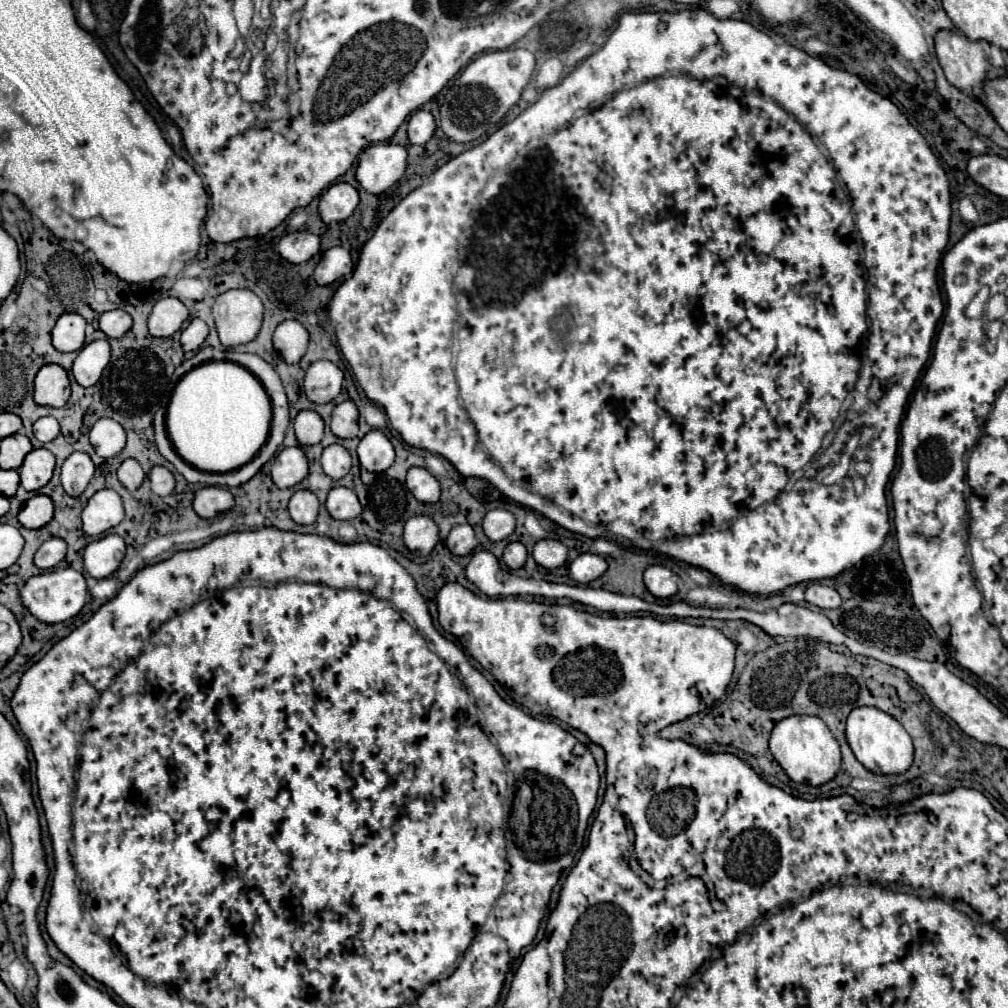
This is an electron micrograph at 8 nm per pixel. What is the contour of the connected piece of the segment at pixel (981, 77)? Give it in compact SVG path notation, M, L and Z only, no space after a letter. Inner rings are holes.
M939 29L935 33L935 55L937 55L939 65L945 71L947 81L961 91L969 91L977 99L983 97L983 83L987 77L999 77L1005 73L1003 67L993 67L989 63L989 43L987 41L983 39L969 41L957 29Z

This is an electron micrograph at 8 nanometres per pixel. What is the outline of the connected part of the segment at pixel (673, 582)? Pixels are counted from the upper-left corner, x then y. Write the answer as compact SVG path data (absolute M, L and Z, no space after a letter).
M653 565L653 567L645 569L643 581L645 581L647 589L659 599L667 599L667 597L675 595L679 589L679 585L677 585L679 577L671 569L661 567L661 565Z

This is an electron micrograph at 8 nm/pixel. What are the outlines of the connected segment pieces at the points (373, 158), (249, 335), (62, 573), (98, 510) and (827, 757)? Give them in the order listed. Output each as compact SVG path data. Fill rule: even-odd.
M395 143L367 147L359 155L357 181L367 193L383 193L397 183L407 169L407 149Z
M229 289L215 299L213 317L221 343L235 347L257 337L263 321L263 303L249 289Z
M71 567L55 569L55 571L47 571L47 573L29 577L27 583L19 589L19 597L21 597L21 603L25 605L25 609L35 619L39 619L43 623L61 623L61 621L75 617L83 609L83 605L87 601L87 585L79 571L75 571Z
M101 489L85 505L83 513L83 531L87 535L101 535L107 529L115 527L123 519L123 503L117 491Z
M791 715L777 721L771 731L769 749L775 761L795 783L809 783L809 785L827 783L841 767L841 751L837 739L825 727L825 723L813 715Z

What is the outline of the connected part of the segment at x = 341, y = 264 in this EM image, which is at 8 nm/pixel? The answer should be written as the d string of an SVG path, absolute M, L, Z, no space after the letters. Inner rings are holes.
M331 247L323 253L321 261L315 267L315 281L319 285L331 285L337 279L349 275L353 271L351 255L345 247Z

